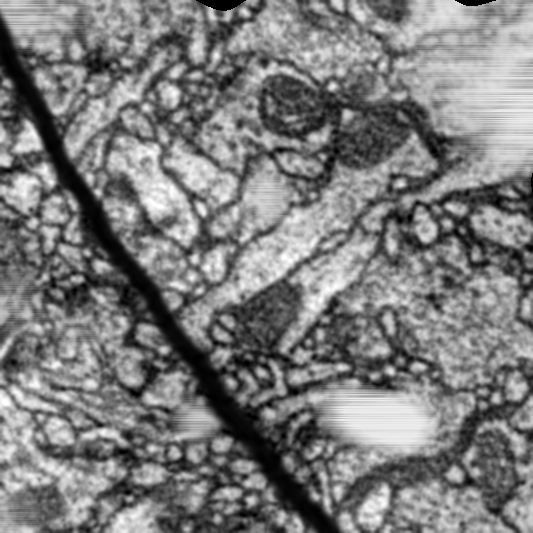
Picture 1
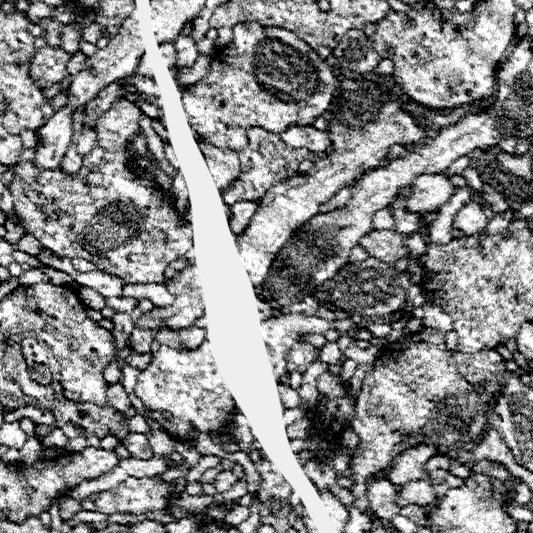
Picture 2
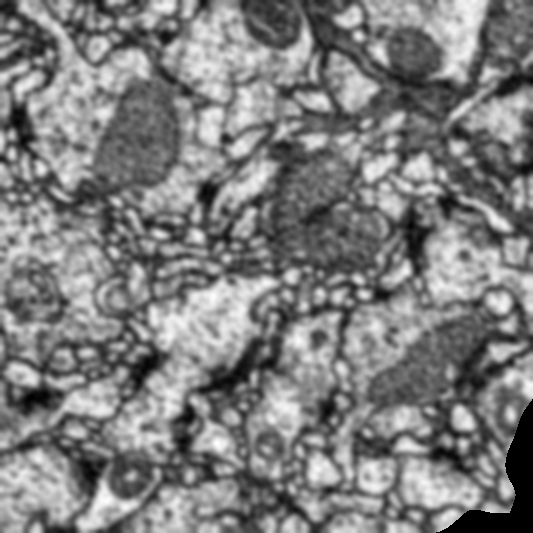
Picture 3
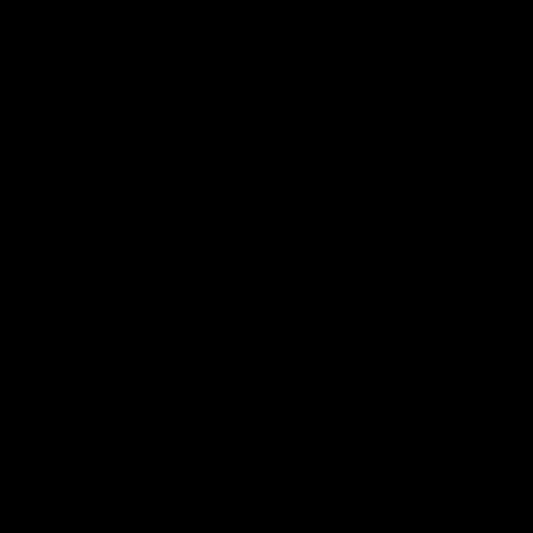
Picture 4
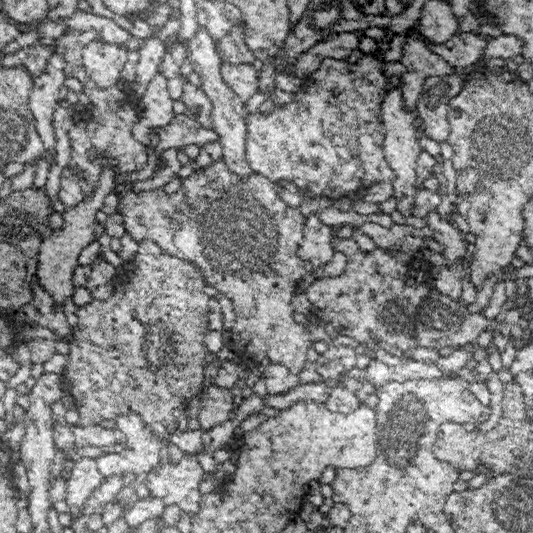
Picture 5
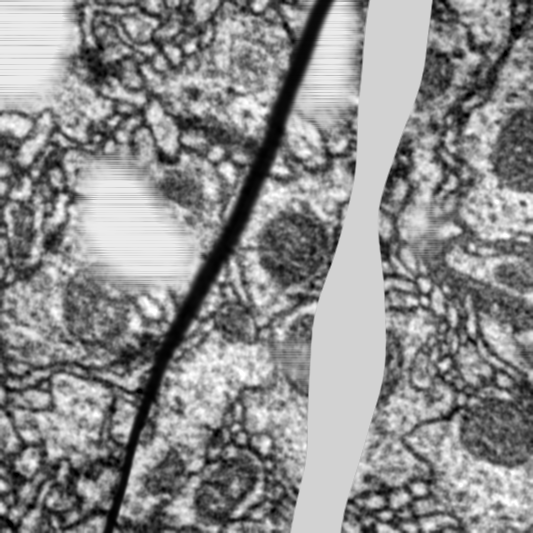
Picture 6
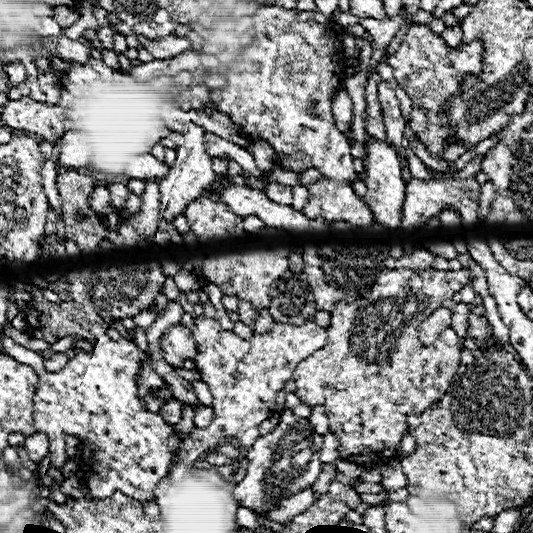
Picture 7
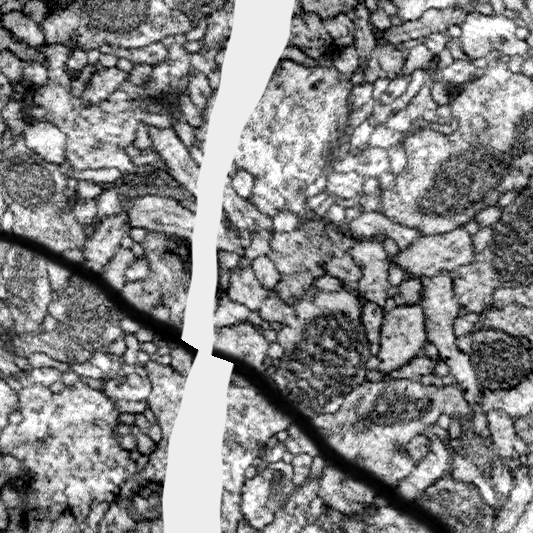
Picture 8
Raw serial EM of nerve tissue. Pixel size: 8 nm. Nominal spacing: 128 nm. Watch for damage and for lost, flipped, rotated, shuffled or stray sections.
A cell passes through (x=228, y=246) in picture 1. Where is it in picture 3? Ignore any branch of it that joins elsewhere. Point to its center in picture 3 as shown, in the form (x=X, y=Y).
(x=240, y=149)

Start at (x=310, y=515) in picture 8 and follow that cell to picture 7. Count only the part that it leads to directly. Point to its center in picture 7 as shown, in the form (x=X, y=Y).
(x=329, y=452)

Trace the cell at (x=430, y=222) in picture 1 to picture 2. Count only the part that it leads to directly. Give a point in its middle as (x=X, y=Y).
(x=433, y=190)

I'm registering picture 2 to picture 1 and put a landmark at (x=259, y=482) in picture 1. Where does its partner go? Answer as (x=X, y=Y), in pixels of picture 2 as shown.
(x=215, y=481)

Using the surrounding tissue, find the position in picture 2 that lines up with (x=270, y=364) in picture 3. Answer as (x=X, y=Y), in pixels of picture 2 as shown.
(x=296, y=415)

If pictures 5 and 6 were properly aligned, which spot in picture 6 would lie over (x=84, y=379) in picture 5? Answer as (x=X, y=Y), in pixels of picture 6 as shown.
(x=13, y=342)

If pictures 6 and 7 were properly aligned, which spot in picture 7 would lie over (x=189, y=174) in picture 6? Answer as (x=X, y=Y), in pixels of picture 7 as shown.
(x=220, y=186)

